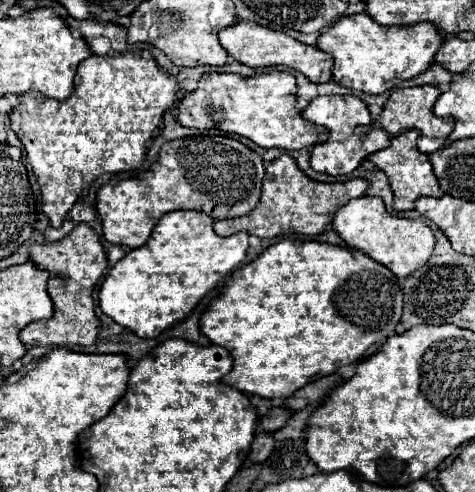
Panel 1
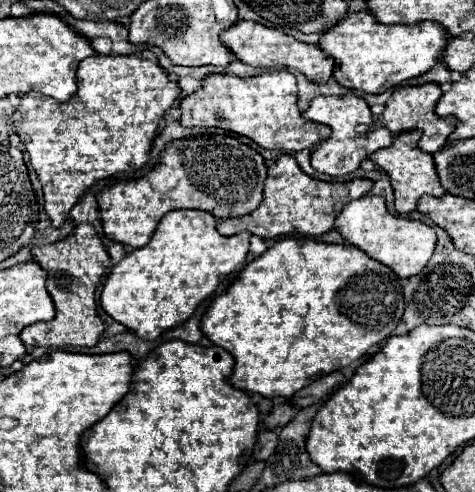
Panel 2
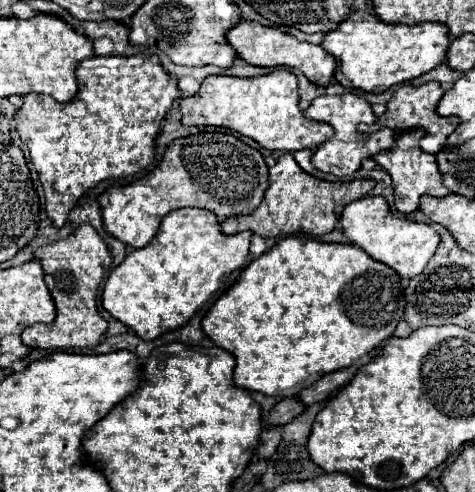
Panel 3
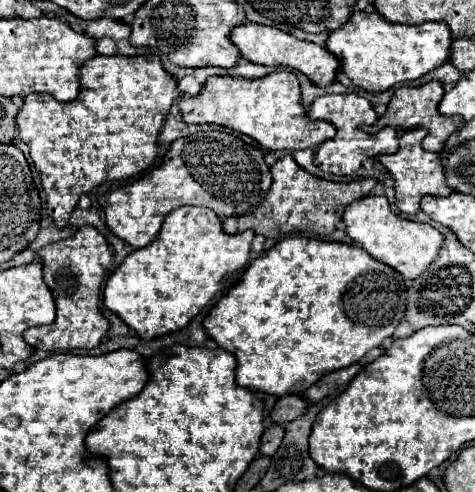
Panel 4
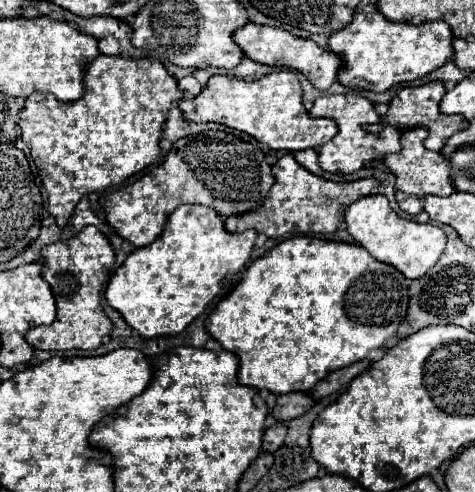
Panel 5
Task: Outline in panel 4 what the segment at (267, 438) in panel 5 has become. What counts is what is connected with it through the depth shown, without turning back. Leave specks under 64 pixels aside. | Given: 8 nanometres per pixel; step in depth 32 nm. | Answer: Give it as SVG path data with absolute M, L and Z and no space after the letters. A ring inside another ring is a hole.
M270 426L264 430L262 434L262 442L260 442L260 454L262 456L272 456L276 452L276 448L280 446L284 438L284 428L282 426Z

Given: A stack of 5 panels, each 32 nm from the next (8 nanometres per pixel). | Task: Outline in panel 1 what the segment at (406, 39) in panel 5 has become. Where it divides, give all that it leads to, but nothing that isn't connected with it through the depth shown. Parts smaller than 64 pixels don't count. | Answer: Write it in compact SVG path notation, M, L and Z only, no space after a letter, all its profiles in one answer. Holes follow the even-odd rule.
M366 12L340 18L326 32L320 34L316 48L332 54L332 80L344 88L362 90L366 94L384 94L404 80L426 72L434 64L434 52L444 38L436 26L418 22L412 26L380 26Z

